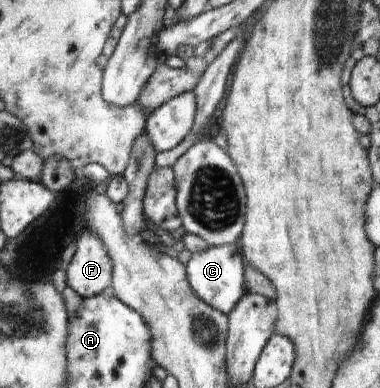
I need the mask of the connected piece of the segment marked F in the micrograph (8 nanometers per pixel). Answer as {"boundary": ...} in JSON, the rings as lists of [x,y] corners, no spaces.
{"boundary":[[[82,228],[76,242],[76,251],[66,266],[67,286],[81,297],[100,295],[112,285],[112,259],[108,248],[94,229]]]}

